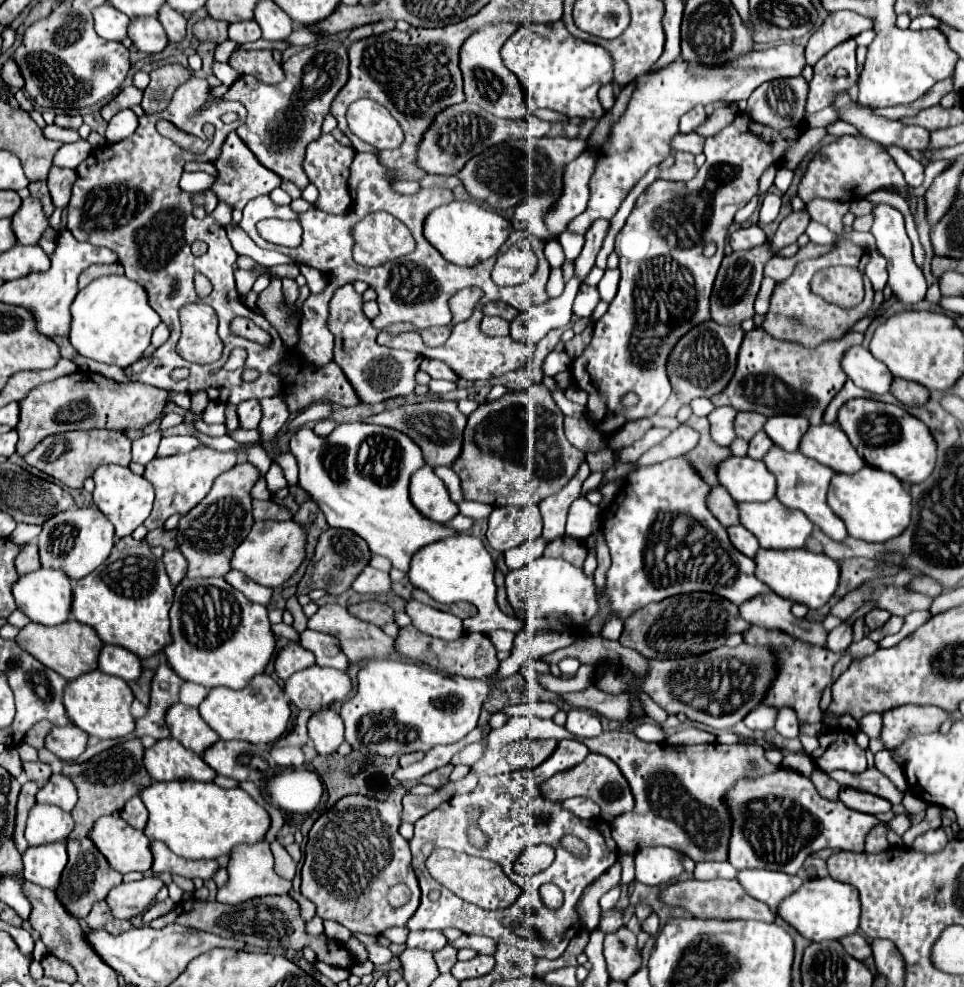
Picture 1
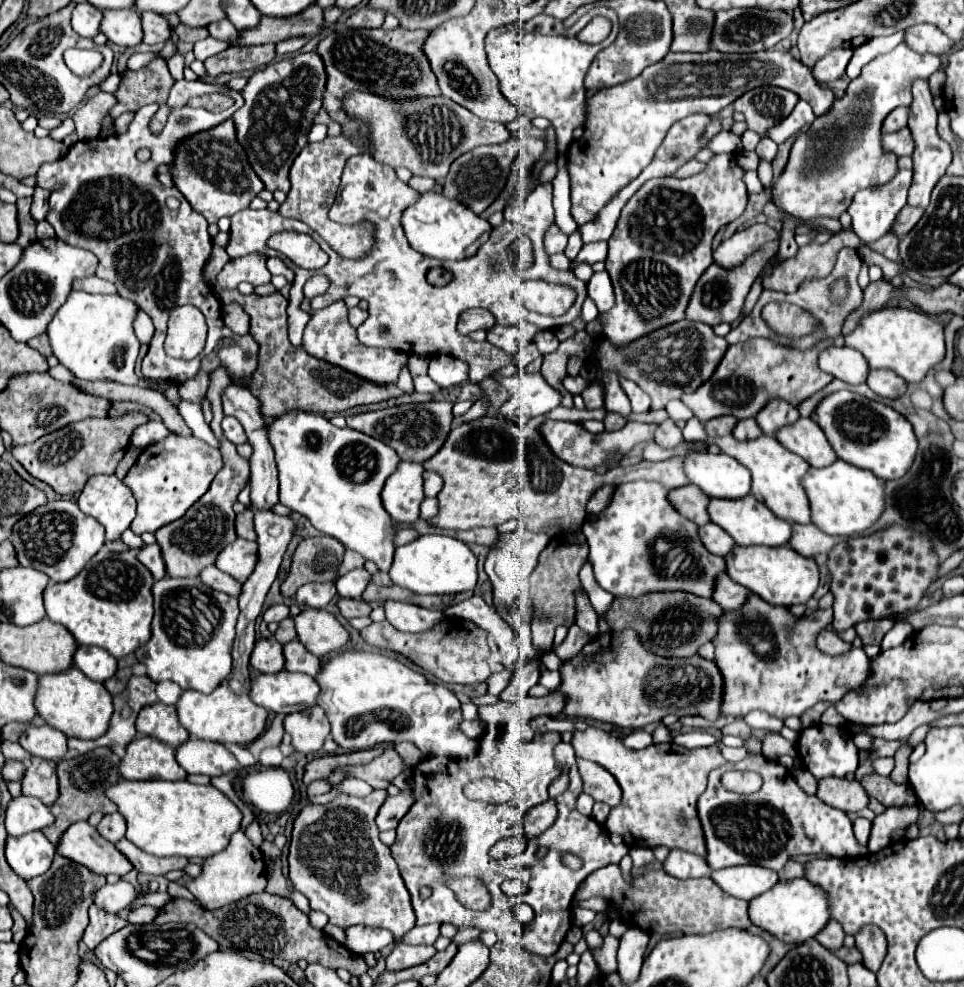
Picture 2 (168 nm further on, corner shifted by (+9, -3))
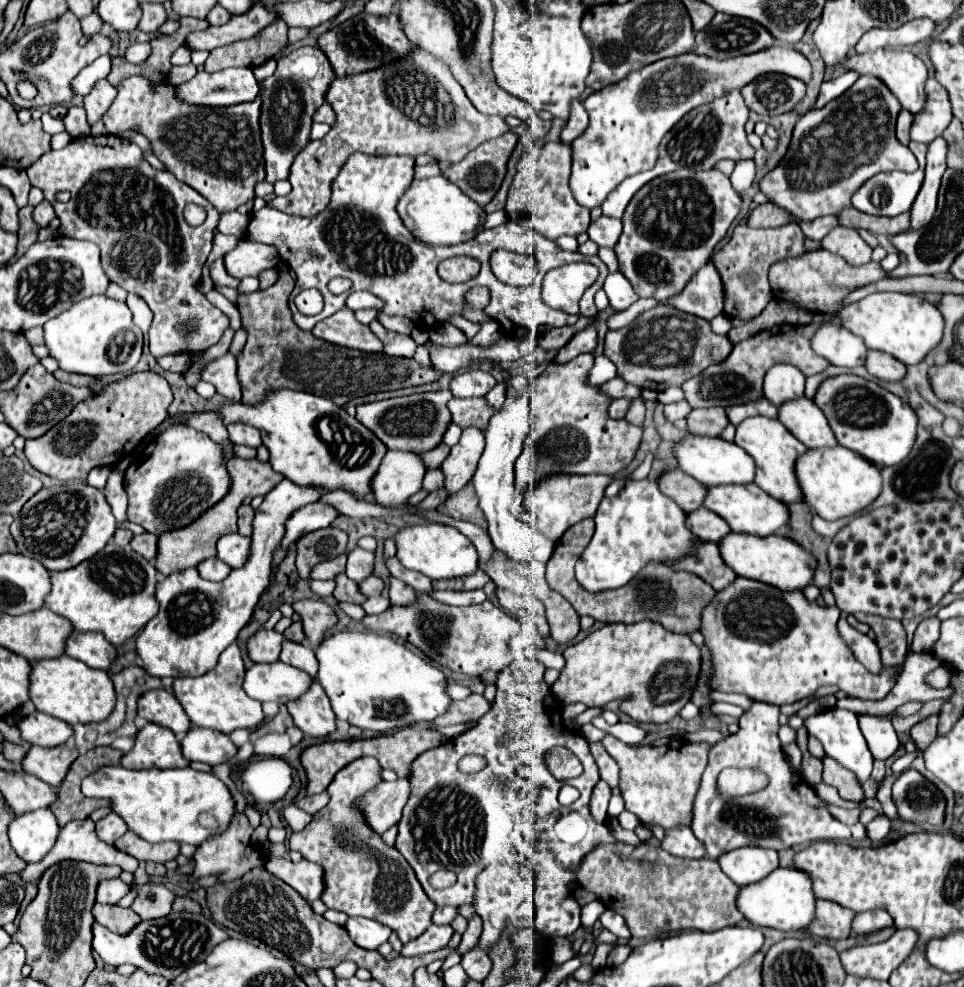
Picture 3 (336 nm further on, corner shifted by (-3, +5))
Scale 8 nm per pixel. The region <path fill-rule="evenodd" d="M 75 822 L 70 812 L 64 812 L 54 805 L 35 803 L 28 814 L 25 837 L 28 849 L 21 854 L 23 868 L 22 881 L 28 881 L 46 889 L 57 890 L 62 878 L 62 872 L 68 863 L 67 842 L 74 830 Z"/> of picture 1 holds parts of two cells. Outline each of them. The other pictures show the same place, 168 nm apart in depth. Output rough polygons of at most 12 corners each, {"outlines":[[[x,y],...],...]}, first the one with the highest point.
{"outlines":[[[35,803],[28,814],[28,846],[67,843],[70,812]],[[67,843],[28,846],[22,881],[55,892],[68,863]]]}

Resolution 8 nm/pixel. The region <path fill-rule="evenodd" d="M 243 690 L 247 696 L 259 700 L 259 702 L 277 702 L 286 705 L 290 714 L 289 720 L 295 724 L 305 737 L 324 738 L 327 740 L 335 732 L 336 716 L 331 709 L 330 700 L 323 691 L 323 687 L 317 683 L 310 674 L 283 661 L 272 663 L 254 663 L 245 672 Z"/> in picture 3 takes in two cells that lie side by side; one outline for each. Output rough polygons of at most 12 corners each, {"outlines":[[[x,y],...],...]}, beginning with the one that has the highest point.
{"outlines":[[[283,661],[254,663],[243,690],[259,702],[296,700],[314,678]],[[316,680],[286,702],[290,722],[307,738],[327,740],[335,712]]]}

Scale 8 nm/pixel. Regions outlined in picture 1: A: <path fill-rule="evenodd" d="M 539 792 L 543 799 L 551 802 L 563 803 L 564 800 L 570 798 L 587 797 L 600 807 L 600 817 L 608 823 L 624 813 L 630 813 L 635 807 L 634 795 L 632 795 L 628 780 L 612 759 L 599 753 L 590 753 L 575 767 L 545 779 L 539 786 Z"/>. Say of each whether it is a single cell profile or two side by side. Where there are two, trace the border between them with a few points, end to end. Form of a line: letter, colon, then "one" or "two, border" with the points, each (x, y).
A: one

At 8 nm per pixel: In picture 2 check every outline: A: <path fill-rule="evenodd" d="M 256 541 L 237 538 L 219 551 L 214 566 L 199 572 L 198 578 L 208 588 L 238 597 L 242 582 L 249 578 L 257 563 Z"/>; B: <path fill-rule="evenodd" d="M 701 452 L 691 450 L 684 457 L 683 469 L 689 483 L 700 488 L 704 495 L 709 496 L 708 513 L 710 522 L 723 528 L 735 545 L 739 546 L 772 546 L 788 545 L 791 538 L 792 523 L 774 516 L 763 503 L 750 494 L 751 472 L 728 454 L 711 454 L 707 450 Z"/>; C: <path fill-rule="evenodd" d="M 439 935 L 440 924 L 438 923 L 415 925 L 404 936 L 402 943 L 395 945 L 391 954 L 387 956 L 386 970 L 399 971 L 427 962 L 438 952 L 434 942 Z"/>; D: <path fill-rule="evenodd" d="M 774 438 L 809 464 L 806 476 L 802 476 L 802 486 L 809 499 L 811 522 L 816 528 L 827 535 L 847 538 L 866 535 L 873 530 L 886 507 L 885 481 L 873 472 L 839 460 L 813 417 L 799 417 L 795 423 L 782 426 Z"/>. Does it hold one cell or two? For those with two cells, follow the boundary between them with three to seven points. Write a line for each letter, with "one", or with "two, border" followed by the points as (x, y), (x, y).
A: two, border (214, 566), (228, 574), (241, 583)
B: two, border (749, 492), (747, 495), (735, 499), (710, 498)
C: two, border (402, 943), (418, 944), (433, 945)
D: two, border (838, 459), (823, 467), (809, 467)

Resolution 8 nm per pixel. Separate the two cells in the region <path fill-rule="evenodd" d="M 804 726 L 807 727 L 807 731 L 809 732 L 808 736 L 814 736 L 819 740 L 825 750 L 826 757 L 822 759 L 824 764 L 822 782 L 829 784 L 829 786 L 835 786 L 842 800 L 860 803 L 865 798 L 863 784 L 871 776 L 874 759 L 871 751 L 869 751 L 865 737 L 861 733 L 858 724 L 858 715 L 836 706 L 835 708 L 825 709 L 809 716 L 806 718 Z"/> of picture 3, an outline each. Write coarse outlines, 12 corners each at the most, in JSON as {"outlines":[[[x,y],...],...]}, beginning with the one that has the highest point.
{"outlines":[[[836,706],[809,716],[808,736],[862,785],[874,759],[857,714]],[[823,758],[822,782],[835,786],[842,800],[860,803],[863,785],[854,772]]]}

